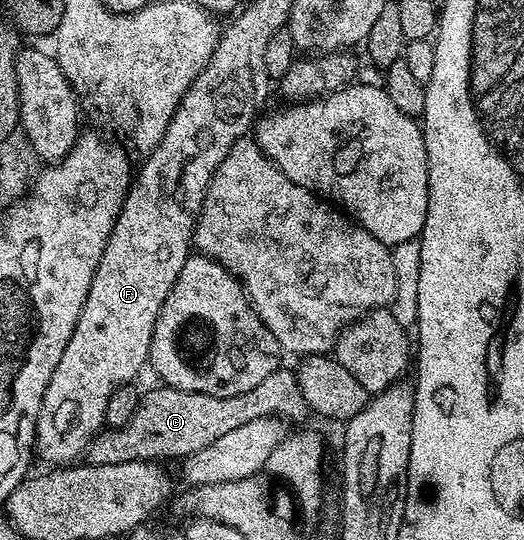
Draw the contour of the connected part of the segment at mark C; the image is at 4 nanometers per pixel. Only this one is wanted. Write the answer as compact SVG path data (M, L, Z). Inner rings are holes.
M287 368L270 372L270 376L262 380L262 384L257 384L255 388L250 388L250 392L238 396L191 394L166 385L161 385L159 389L141 397L127 426L101 429L86 451L87 461L91 465L154 462L165 460L164 458L183 460L206 448L206 444L214 444L214 440L226 436L226 432L241 424L250 424L250 420L283 416L292 423L300 422L310 414L295 373Z

